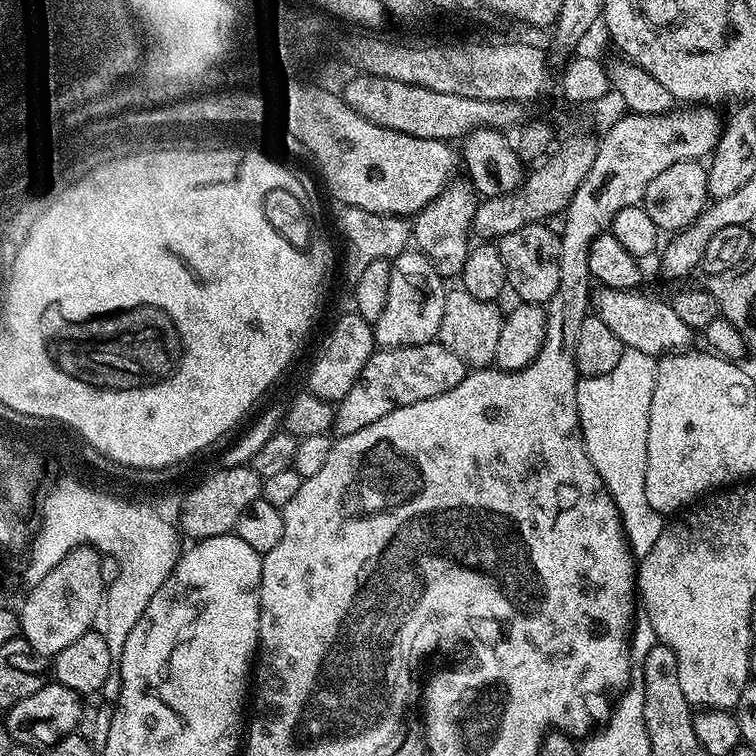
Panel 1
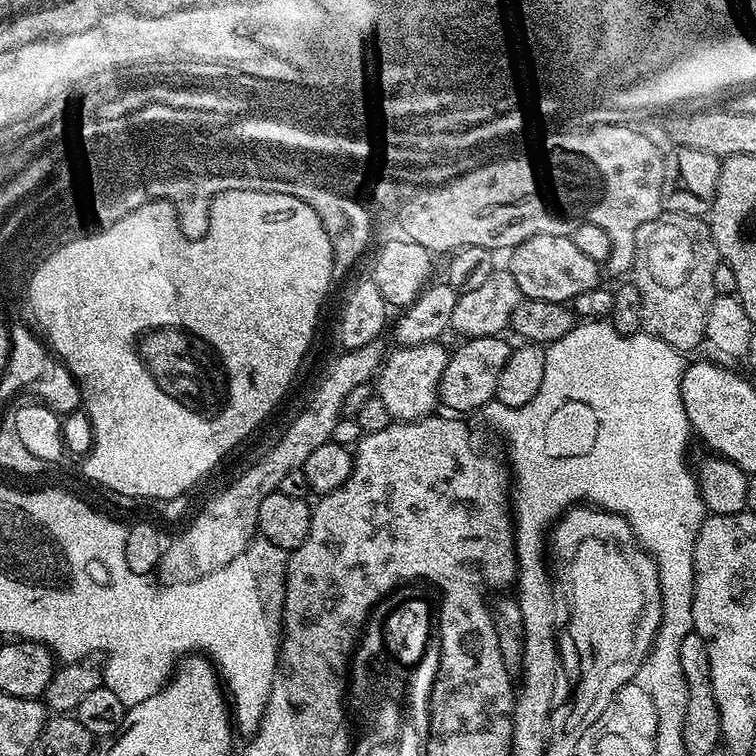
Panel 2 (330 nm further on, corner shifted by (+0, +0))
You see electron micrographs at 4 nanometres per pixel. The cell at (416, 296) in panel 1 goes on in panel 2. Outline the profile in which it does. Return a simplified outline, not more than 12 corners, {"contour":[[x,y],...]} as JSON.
{"contour":[[443,343],[396,346],[374,381],[393,421],[437,411]]}

